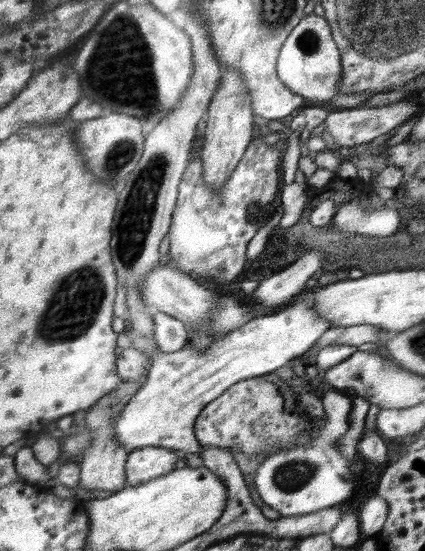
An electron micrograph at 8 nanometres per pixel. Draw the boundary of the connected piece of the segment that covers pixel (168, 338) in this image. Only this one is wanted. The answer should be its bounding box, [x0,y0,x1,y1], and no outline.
[152,311,189,353]

